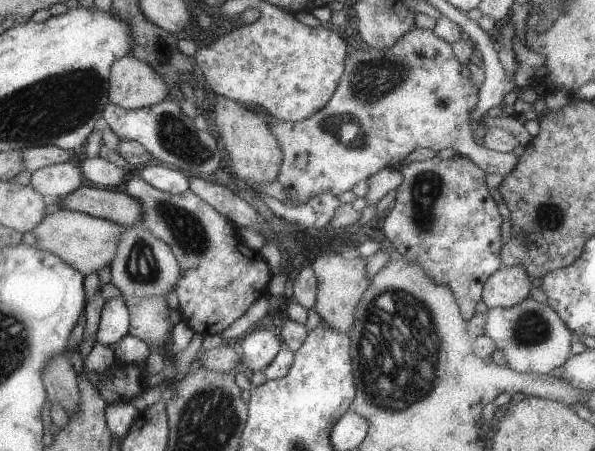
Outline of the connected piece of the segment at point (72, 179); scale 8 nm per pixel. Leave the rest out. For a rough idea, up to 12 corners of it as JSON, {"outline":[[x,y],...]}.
{"outline":[[73,161],[39,168],[30,182],[49,200],[83,185]]}

